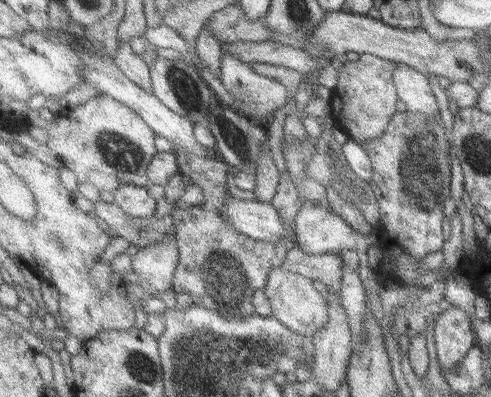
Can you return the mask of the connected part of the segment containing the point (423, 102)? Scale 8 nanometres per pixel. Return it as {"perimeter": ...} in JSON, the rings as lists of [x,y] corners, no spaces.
{"perimeter":[[[398,63],[394,72],[397,92],[407,110],[430,119],[438,115],[439,104],[427,78],[428,75],[401,63]]]}

